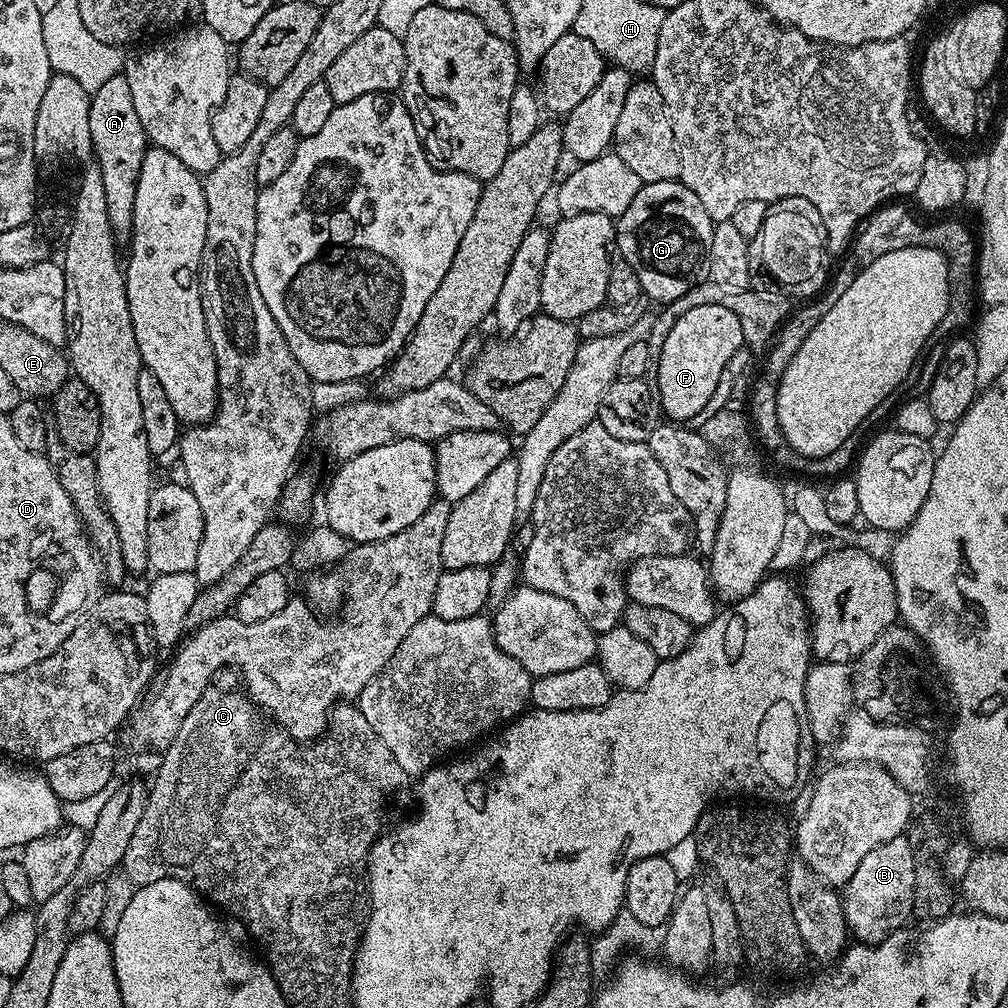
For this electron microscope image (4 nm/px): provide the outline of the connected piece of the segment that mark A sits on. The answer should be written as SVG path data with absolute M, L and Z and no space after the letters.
M124 75L110 78L96 92L91 93L89 102L90 138L95 163L102 170L102 187L106 190L106 214L110 216L110 226L117 237L127 237L132 230L134 218L134 190L138 190L138 174L142 170L142 158L150 147L148 135L144 133L142 122L138 122L138 114L134 110L134 97L130 94L130 82Z

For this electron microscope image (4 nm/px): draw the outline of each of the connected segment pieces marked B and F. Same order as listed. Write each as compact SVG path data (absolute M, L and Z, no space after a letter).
M907 835L890 838L890 842L882 842L882 846L870 850L858 870L854 870L854 878L842 888L849 933L859 943L881 944L889 934L905 927L913 919L915 877L916 859Z
M727 303L684 308L667 334L662 344L661 356L658 358L657 382L661 413L672 422L687 422L693 419L710 401L726 362L742 347L745 347L742 322L738 314L728 308Z

